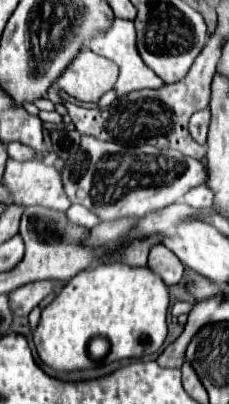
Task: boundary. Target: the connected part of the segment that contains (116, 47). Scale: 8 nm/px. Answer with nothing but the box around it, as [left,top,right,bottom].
[87,17,165,97]

